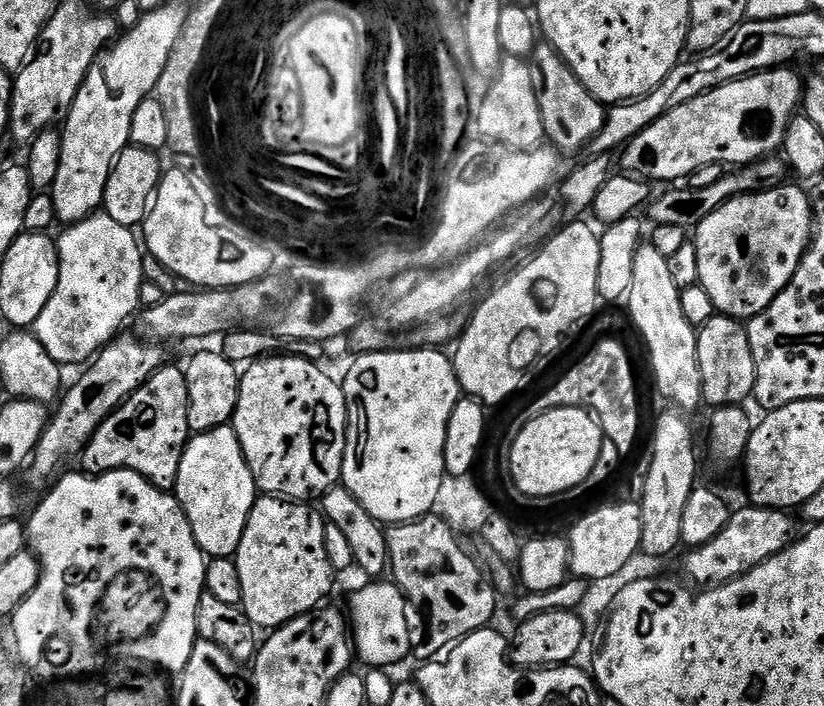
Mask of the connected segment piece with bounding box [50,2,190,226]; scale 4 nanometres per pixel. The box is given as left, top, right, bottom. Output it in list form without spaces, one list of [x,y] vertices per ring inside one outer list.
[[[172,2],[143,13],[139,17],[141,20],[125,36],[123,33],[111,45],[107,55],[97,59],[85,76],[84,85],[78,90],[62,124],[58,174],[50,189],[56,218],[61,225],[85,220],[103,205],[108,175],[122,150],[130,144],[130,122],[134,110],[155,93],[166,60],[189,15],[189,9]]]

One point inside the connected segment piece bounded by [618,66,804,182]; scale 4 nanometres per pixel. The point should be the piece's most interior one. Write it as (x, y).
(739, 123)

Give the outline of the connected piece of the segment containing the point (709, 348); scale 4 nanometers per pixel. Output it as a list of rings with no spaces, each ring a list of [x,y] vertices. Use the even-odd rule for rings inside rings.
[[[717,314],[710,318],[710,322],[706,322],[698,329],[696,333],[696,357],[698,358],[698,370],[700,371],[700,395],[705,405],[712,408],[725,408],[727,404],[735,404],[737,406],[745,403],[744,399],[749,399],[754,390],[754,354],[750,354],[750,342],[748,341],[747,327],[741,321],[732,319],[731,316]]]

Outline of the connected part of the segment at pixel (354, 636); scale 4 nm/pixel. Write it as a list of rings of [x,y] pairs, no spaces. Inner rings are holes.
[[[368,582],[348,600],[346,619],[350,625],[350,640],[355,655],[372,670],[388,670],[391,664],[404,660],[413,651],[413,629],[410,627],[410,609],[403,592],[395,583]]]

